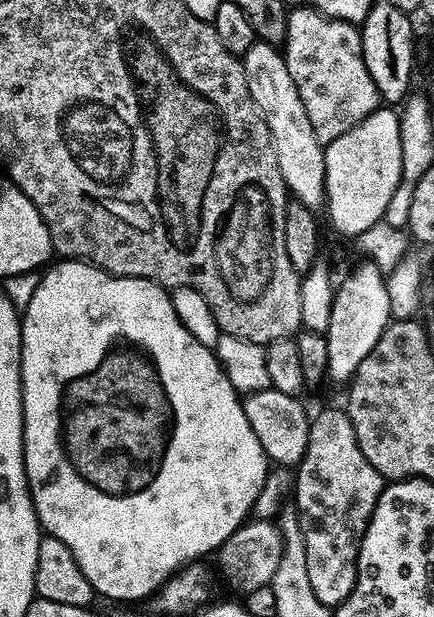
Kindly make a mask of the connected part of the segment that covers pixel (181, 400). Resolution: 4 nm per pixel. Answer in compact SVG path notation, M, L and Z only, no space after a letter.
M59 259L54 262L39 278L39 286L33 292L33 297L27 307L22 310L21 324L23 327L23 350L21 351L21 379L23 380L23 462L27 472L27 486L31 489L31 502L35 508L35 513L39 517L39 523L44 534L61 539L73 551L77 559L77 567L85 575L85 579L91 581L92 590L103 597L108 597L111 601L143 601L159 592L172 574L176 574L184 566L192 562L198 562L206 558L206 553L214 554L220 545L226 543L229 535L233 535L239 530L239 526L248 520L254 500L257 499L258 492L261 491L269 472L269 462L267 452L261 447L253 427L249 427L249 419L243 410L243 403L240 394L231 386L225 371L219 366L219 358L208 346L197 343L193 335L177 319L177 311L173 311L173 303L168 290L162 285L153 283L149 279L140 277L114 277L112 273L107 273L103 269L91 265L87 261L72 261L70 259Z

